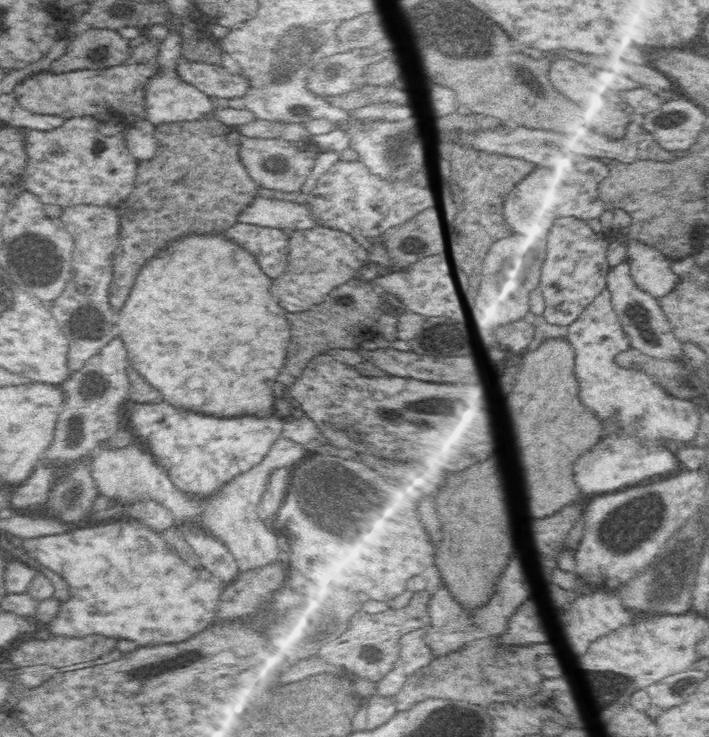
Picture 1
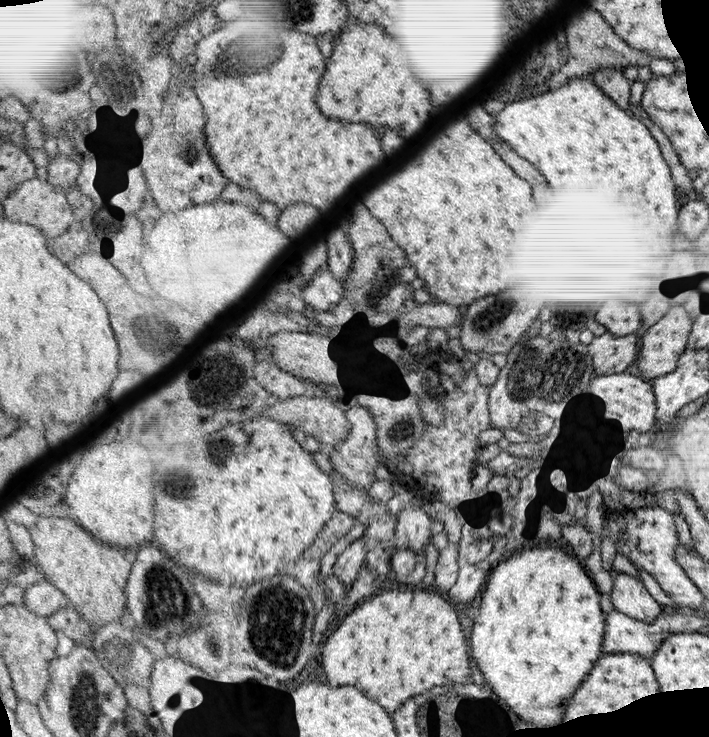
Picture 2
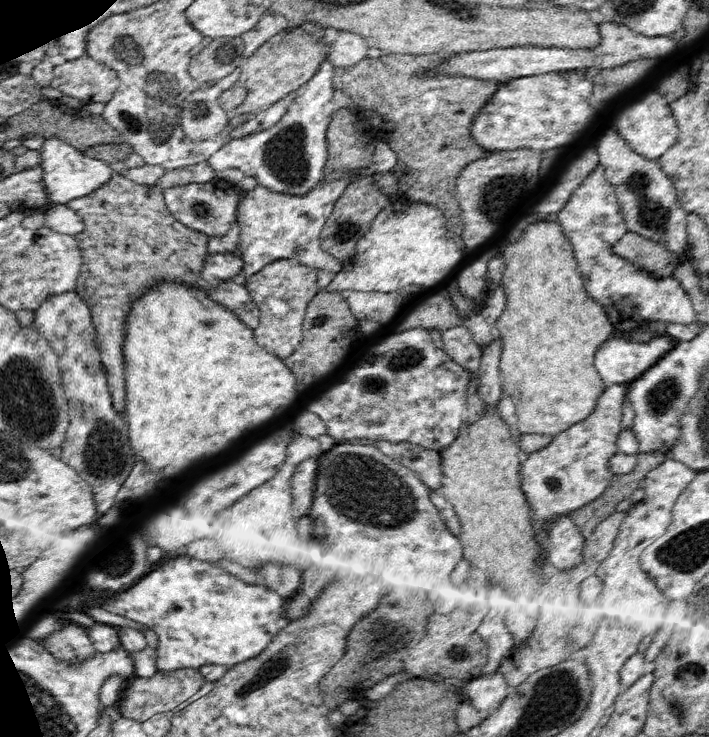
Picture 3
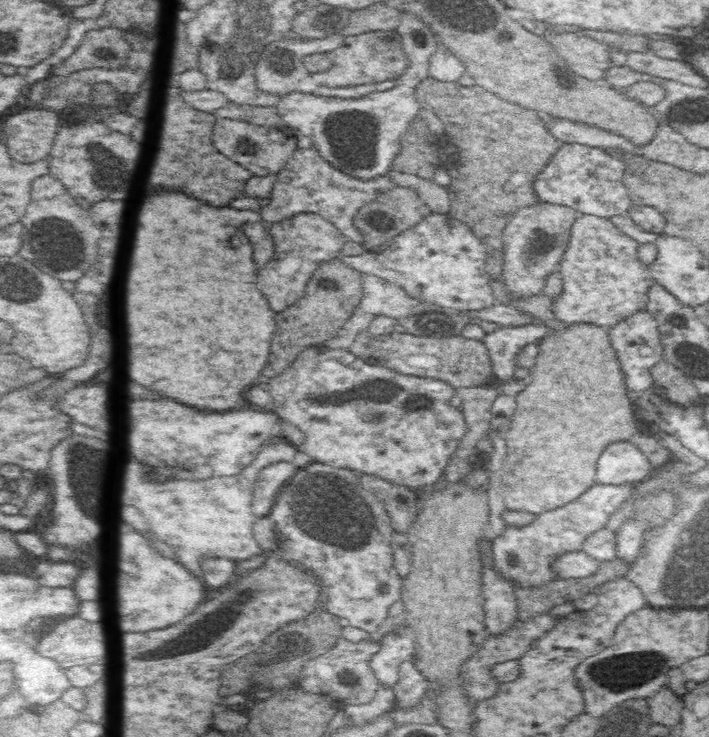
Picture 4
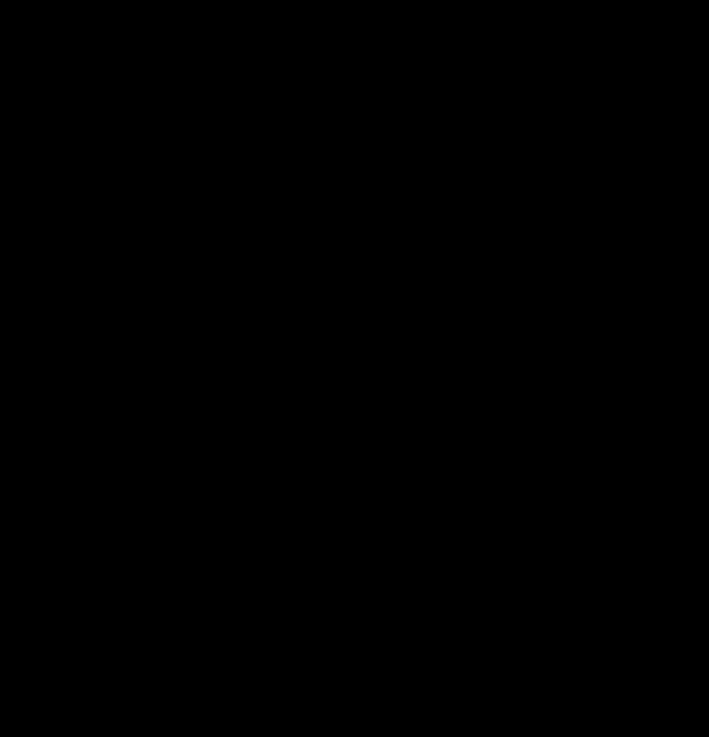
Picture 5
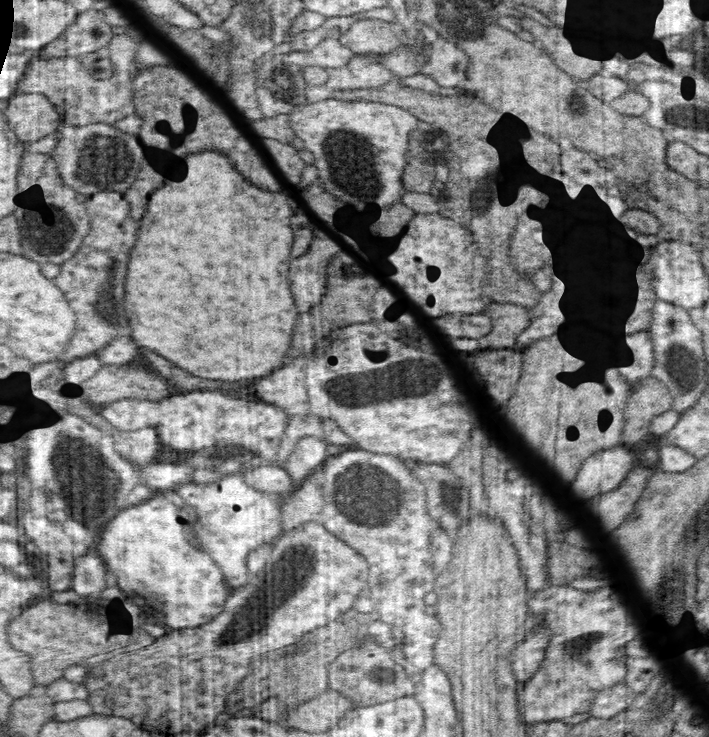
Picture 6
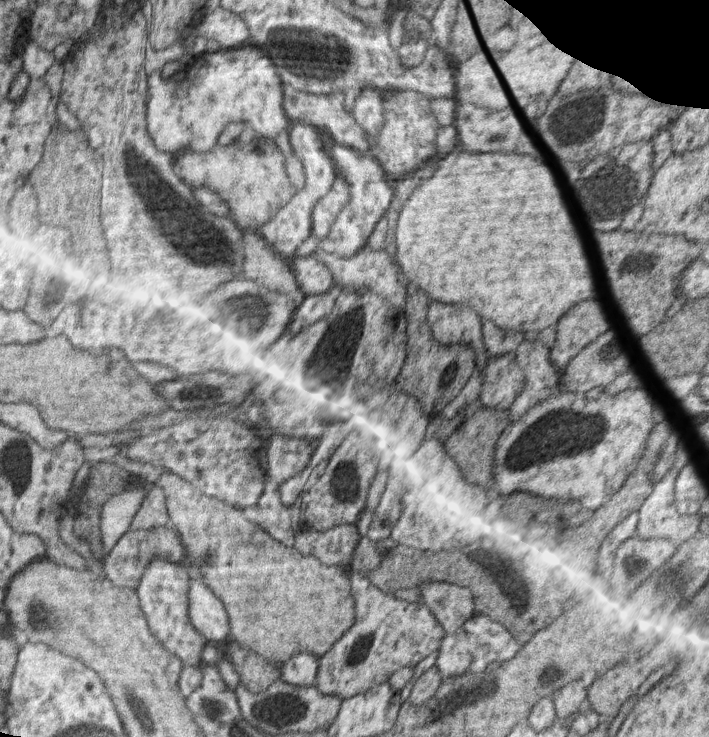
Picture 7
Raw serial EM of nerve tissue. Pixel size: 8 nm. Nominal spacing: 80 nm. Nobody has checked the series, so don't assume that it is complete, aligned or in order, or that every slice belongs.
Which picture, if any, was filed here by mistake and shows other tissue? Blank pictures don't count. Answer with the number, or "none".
2

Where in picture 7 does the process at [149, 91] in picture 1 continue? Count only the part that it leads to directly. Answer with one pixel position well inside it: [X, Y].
[695, 281]

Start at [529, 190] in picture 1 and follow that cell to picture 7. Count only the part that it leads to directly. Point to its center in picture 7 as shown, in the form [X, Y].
[482, 640]

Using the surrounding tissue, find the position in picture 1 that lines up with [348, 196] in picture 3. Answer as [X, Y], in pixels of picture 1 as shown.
[428, 215]

